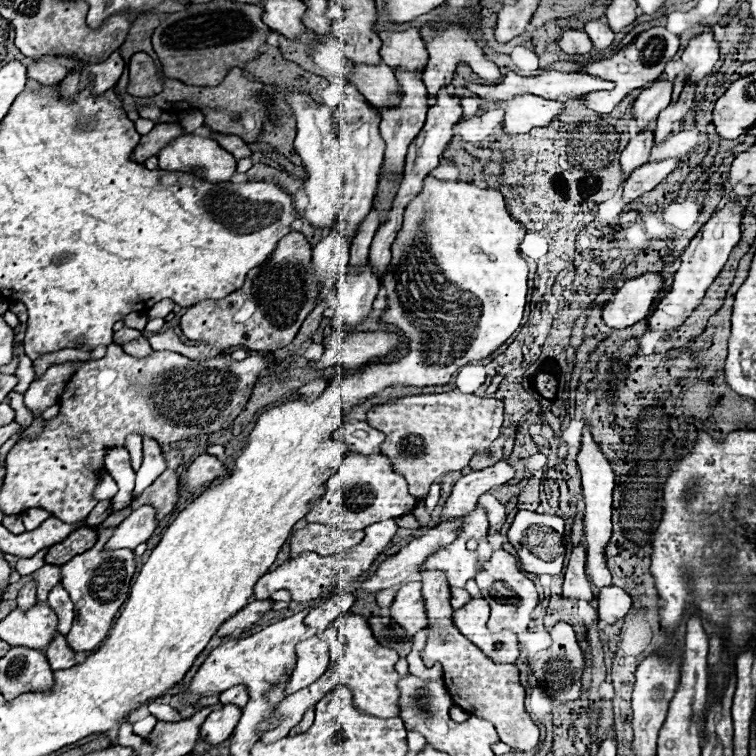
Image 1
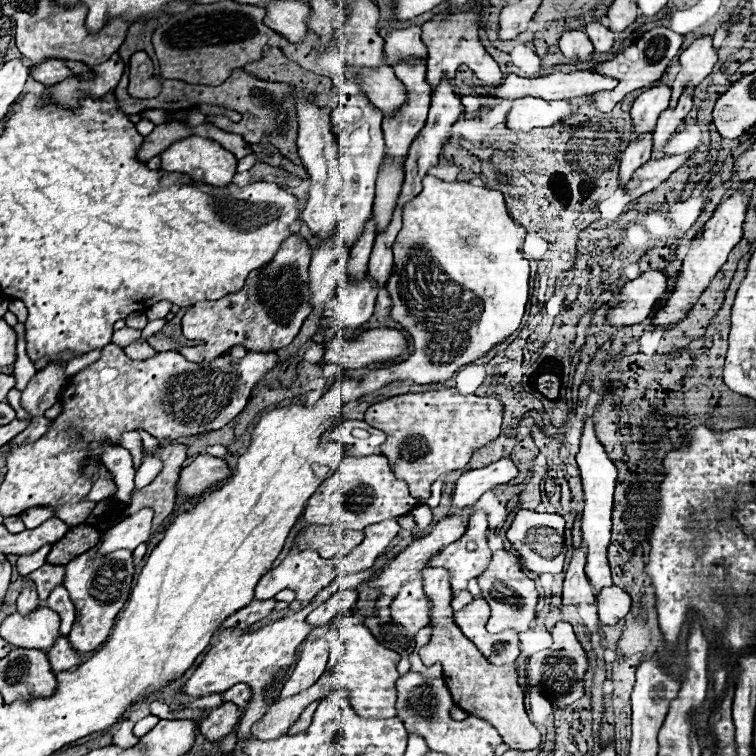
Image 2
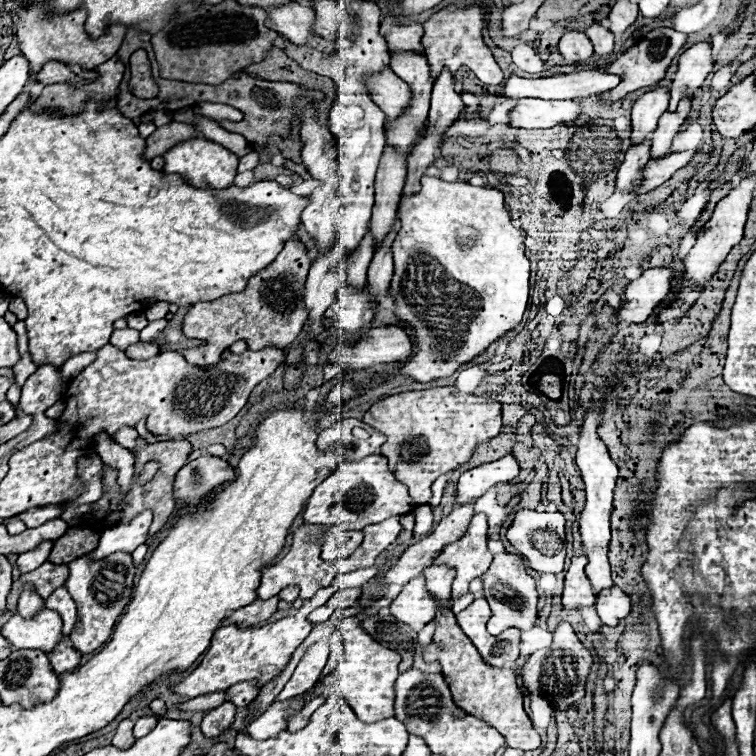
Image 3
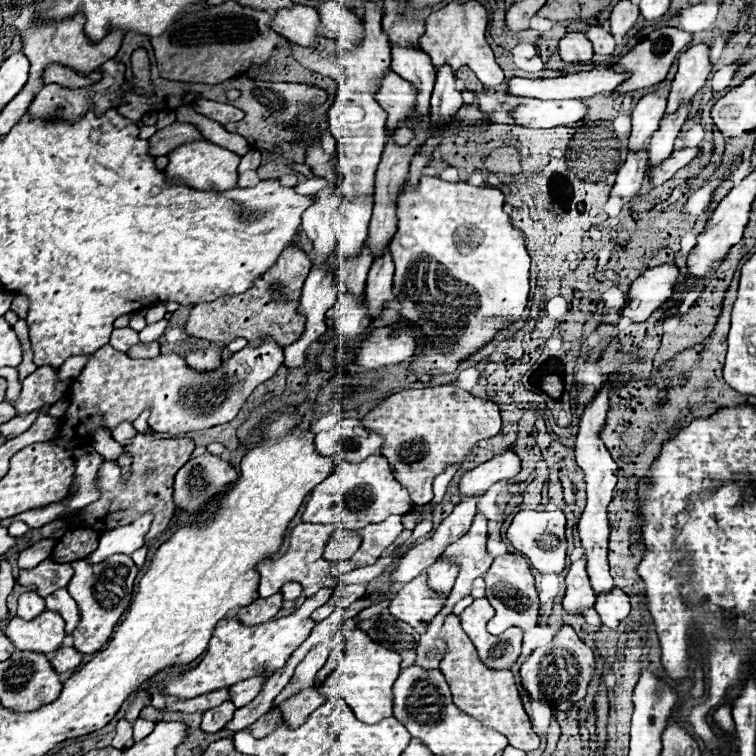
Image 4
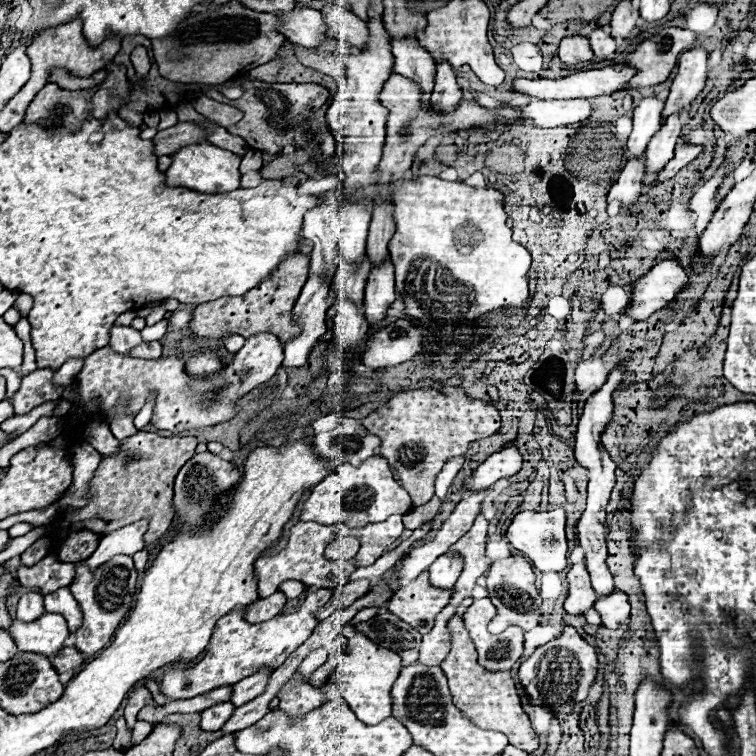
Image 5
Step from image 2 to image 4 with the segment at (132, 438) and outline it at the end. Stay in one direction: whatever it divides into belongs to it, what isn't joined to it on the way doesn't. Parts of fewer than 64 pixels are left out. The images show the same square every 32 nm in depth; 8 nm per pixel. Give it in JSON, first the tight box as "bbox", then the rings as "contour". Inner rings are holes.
{"bbox":[112,422,138,444],"contour":[[[120,422],[114,430],[112,430],[112,436],[120,442],[120,444],[128,444],[126,440],[130,440],[130,438],[134,438],[138,432],[136,432],[136,428],[130,424],[130,422]]]}

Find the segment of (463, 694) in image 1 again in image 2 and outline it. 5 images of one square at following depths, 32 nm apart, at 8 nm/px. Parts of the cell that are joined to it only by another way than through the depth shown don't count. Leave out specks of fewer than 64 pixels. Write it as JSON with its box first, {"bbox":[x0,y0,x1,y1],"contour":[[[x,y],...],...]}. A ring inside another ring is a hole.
{"bbox":[420,568,540,750],"contour":[[[426,568],[422,570],[424,592],[432,604],[432,638],[428,646],[420,650],[422,660],[438,660],[444,668],[444,680],[452,692],[454,704],[466,710],[470,716],[490,722],[502,736],[502,740],[516,750],[534,750],[540,746],[540,732],[528,720],[524,710],[524,692],[518,686],[518,672],[514,666],[494,666],[490,664],[478,648],[458,630],[454,622],[454,612],[450,608],[452,590],[450,590],[450,570],[446,568]]]}

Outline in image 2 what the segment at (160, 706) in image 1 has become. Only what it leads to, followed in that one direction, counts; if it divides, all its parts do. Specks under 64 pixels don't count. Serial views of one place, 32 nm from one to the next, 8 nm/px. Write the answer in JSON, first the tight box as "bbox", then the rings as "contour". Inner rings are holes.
{"bbox":[150,700,174,720],"contour":[[[154,700],[154,702],[150,704],[150,712],[152,712],[154,716],[158,716],[158,718],[164,718],[164,720],[174,720],[174,718],[172,718],[172,714],[170,714],[168,704],[166,704],[166,702],[162,702],[162,700]]]}

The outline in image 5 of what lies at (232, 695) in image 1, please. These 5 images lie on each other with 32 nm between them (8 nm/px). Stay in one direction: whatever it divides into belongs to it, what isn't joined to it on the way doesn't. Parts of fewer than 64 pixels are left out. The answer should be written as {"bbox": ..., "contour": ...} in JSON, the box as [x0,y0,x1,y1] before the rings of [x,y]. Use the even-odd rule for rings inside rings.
{"bbox":[230,668,272,708],"contour":[[[262,668],[262,670],[258,670],[258,674],[252,674],[250,678],[236,682],[234,684],[234,696],[230,702],[238,708],[238,706],[254,700],[256,696],[260,696],[266,690],[270,676],[272,676],[272,668]]]}

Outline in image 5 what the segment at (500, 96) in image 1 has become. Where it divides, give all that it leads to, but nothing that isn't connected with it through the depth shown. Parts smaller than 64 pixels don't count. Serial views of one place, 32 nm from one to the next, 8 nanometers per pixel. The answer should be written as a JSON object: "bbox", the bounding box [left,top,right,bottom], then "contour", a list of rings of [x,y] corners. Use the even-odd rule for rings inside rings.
{"bbox":[514,66,636,98],"contour":[[[606,66],[600,70],[576,72],[558,80],[516,80],[514,90],[530,94],[534,98],[594,98],[610,96],[622,90],[628,80],[636,74],[634,68]]]}

